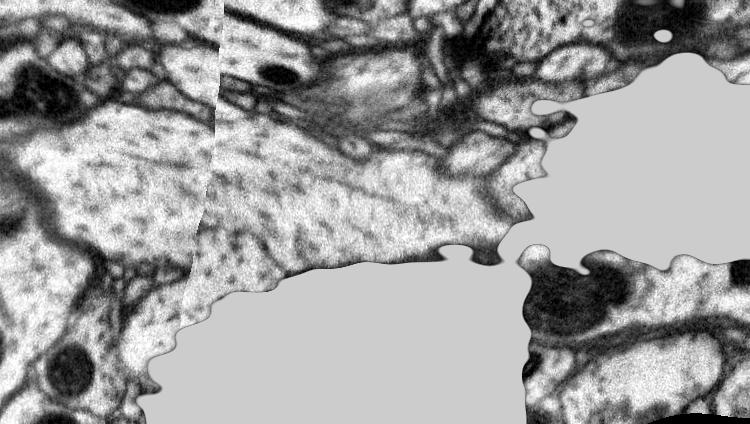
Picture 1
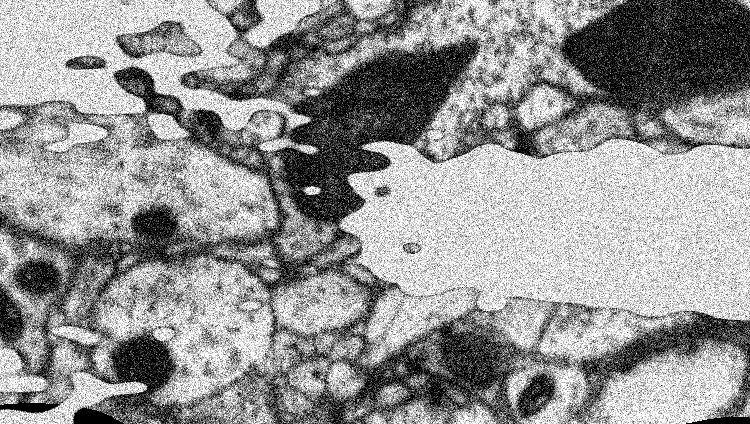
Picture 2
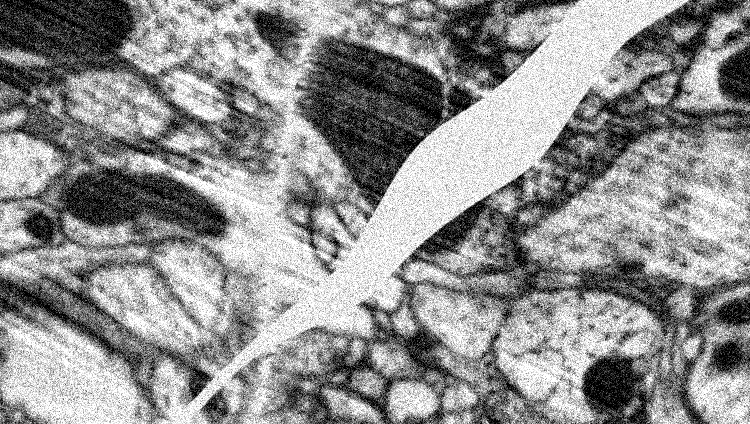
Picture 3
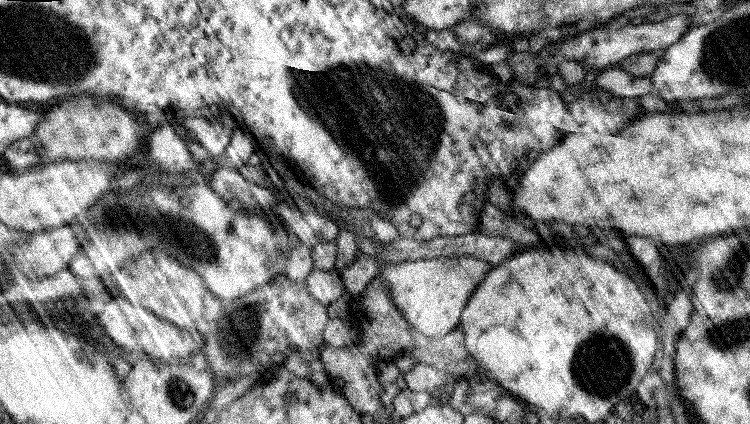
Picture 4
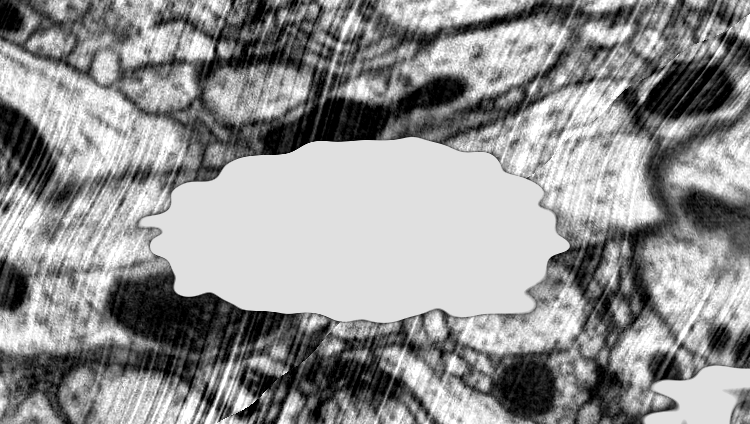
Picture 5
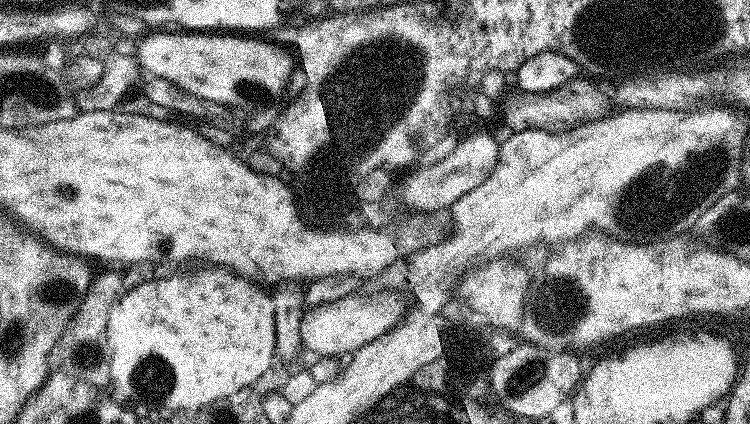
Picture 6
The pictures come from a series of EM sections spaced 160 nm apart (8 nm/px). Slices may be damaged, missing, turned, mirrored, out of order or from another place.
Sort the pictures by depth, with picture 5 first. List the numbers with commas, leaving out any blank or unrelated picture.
5, 1, 6, 2, 3, 4

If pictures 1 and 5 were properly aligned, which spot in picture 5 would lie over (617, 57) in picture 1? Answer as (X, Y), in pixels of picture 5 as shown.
(140, 57)

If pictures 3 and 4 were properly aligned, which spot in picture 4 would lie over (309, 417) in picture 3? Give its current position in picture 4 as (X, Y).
(295, 400)

